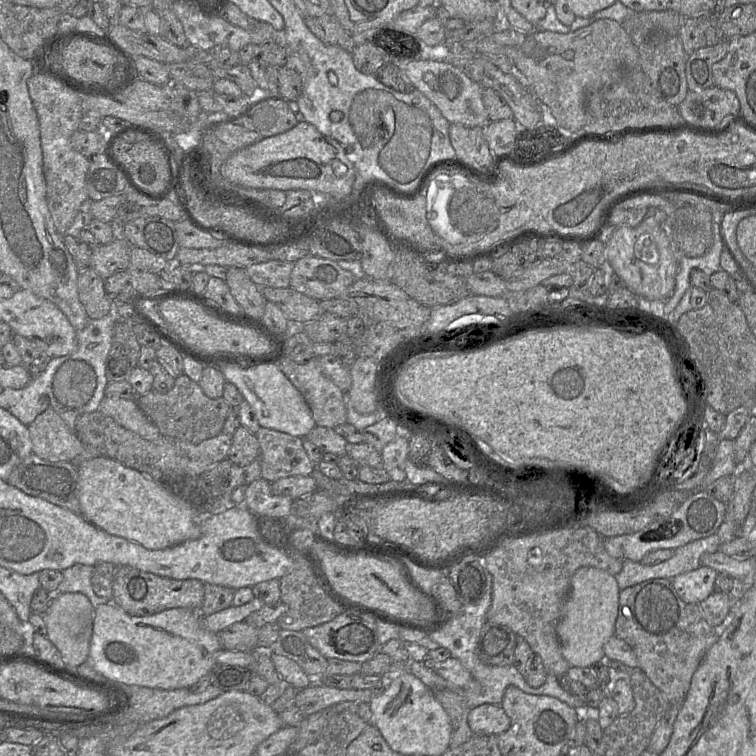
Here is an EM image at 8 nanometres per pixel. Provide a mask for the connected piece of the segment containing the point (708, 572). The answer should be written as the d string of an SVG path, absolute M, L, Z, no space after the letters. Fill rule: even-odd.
M708 566L675 576L672 584L679 597L686 603L699 604L714 592L718 572Z

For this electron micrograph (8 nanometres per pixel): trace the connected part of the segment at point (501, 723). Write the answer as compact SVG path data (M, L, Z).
M482 704L470 709L468 725L474 735L498 735L510 727L510 719L498 704Z

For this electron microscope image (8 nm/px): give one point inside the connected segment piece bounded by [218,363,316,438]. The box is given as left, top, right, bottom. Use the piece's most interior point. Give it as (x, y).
(277, 403)

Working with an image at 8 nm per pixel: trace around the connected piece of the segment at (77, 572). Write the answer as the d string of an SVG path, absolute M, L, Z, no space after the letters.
M75 564L61 572L63 579L57 588L57 593L82 593L89 599L94 608L101 604L113 602L96 595L94 592L91 583L94 566Z

